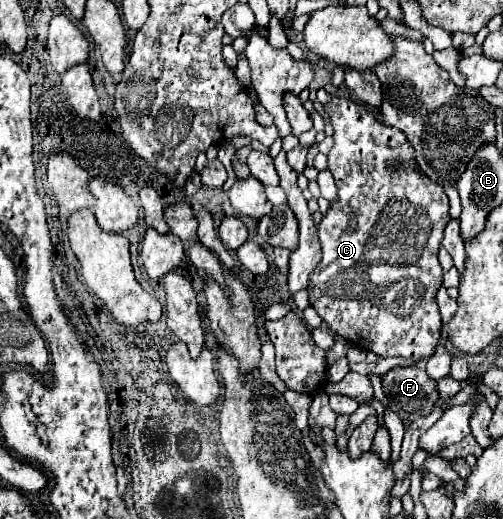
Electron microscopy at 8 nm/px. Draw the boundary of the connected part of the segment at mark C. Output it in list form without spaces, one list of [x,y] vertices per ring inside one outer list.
[[[333,97],[325,105],[325,113],[335,129],[335,143],[327,161],[337,185],[337,197],[317,227],[323,257],[309,277],[309,303],[331,331],[363,351],[373,351],[379,357],[429,359],[441,339],[435,293],[441,287],[443,269],[437,261],[437,251],[443,241],[443,229],[451,219],[449,199],[441,185],[435,185],[417,169],[413,149],[399,129],[383,125],[361,103],[345,97]]]

